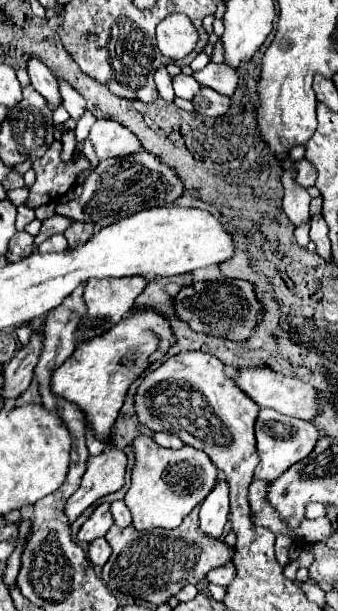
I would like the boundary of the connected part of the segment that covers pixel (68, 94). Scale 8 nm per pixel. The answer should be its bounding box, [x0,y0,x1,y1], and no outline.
[57,79,85,119]

